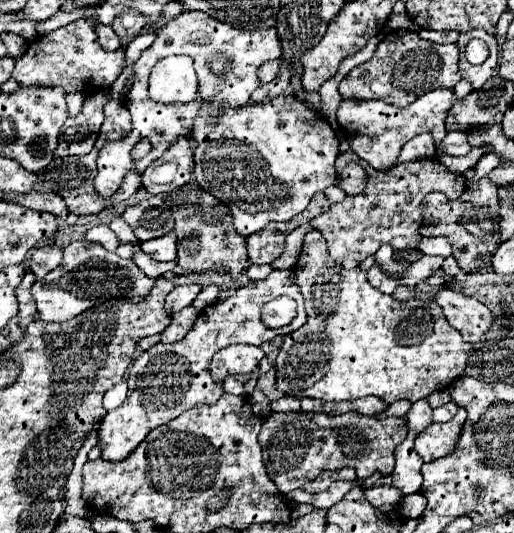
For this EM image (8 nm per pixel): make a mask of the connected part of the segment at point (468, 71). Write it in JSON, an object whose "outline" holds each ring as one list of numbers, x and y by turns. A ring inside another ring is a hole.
{"outline":[[474,29,470,33,460,33,458,37,458,47,460,47,460,71,462,71,462,77,472,81,474,89,478,89,484,81,488,81,492,77,492,69,496,69,498,65,498,45,496,45,496,37,494,35,488,35,486,31,480,31,480,29],[470,39,482,39,488,49,490,49,490,57,482,63,482,65,470,65,464,57,464,49,468,45]]}

